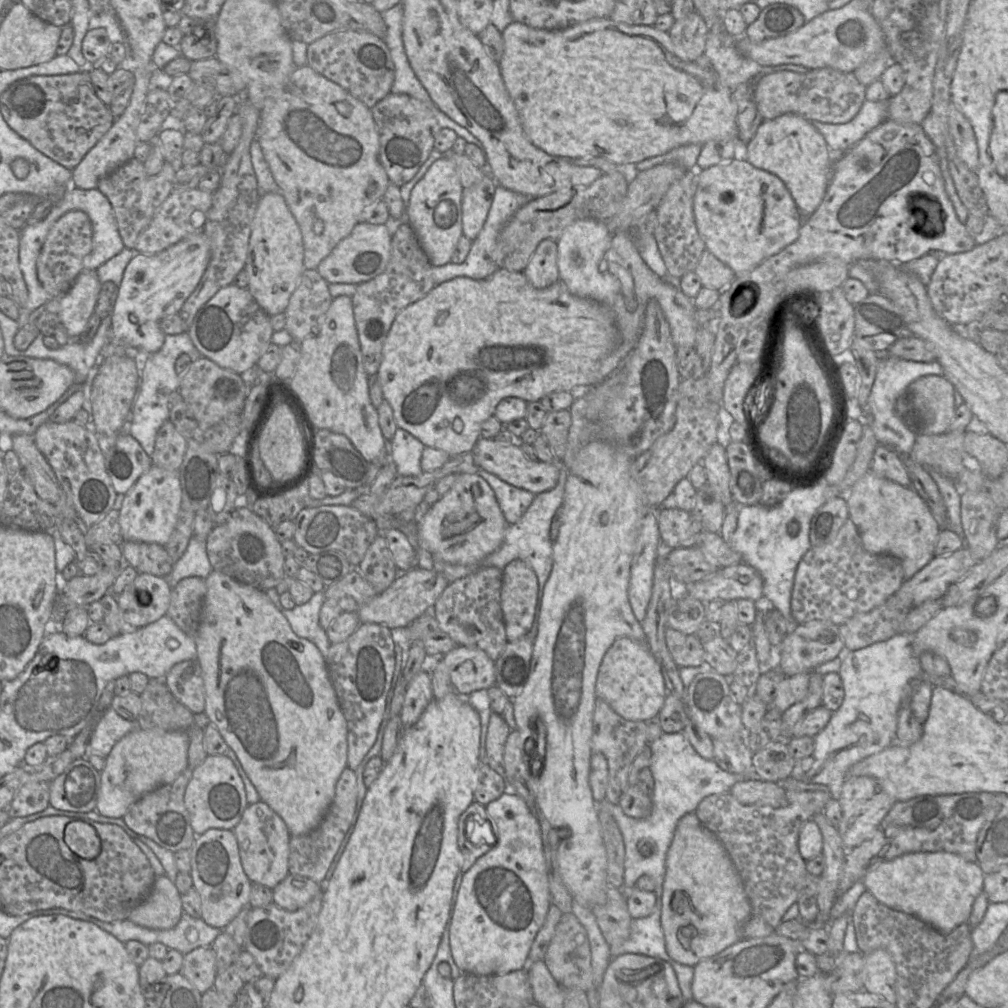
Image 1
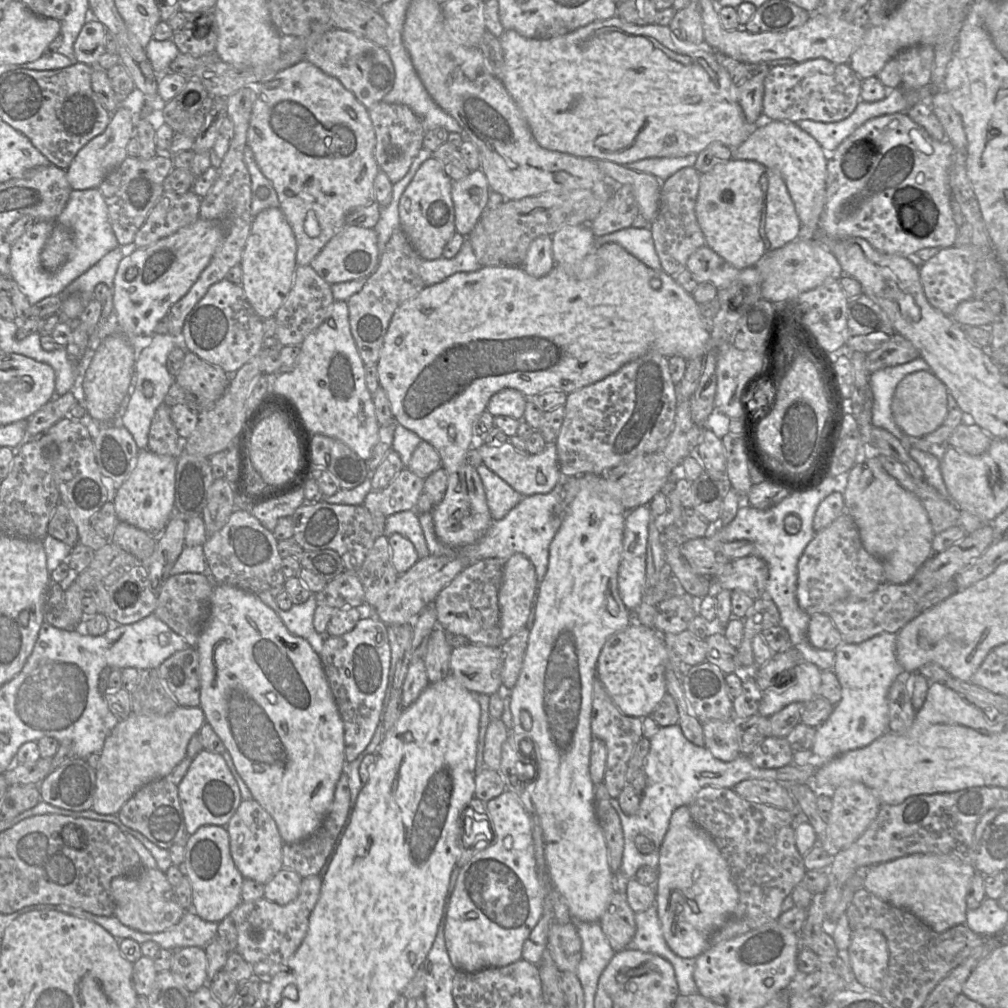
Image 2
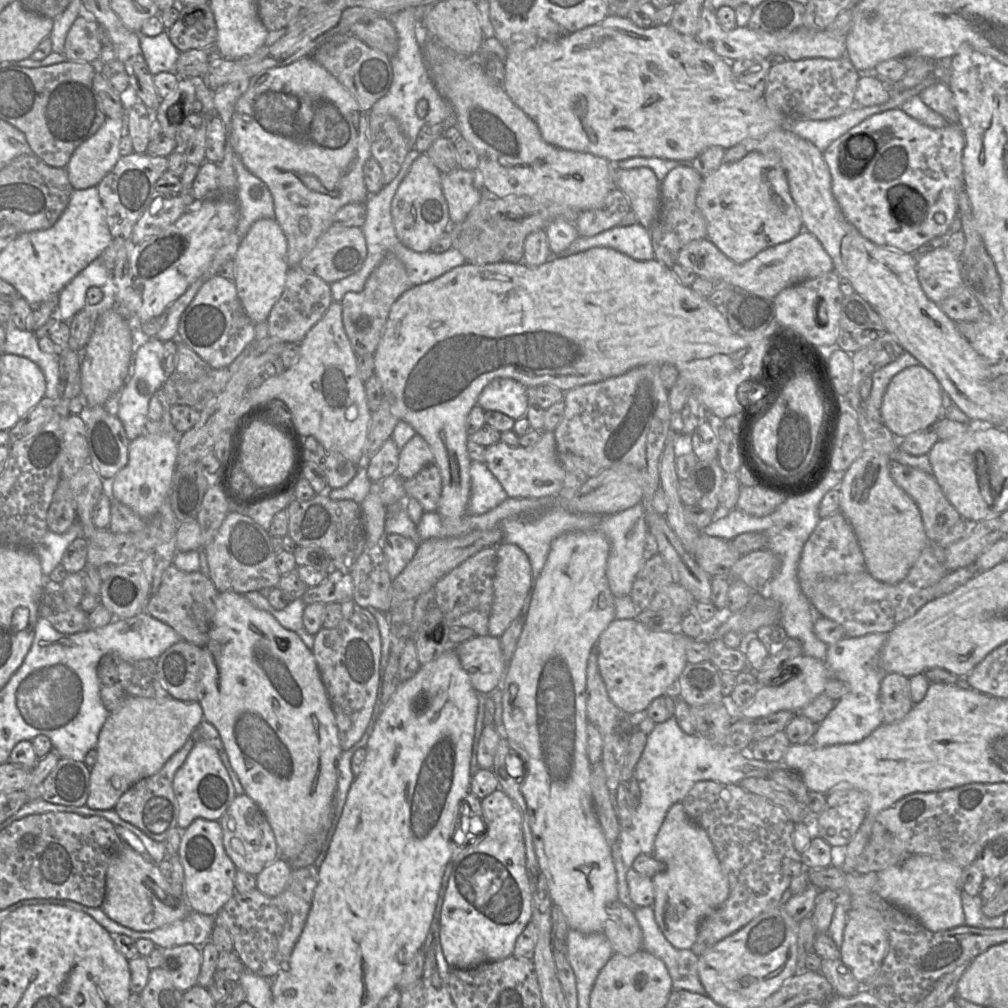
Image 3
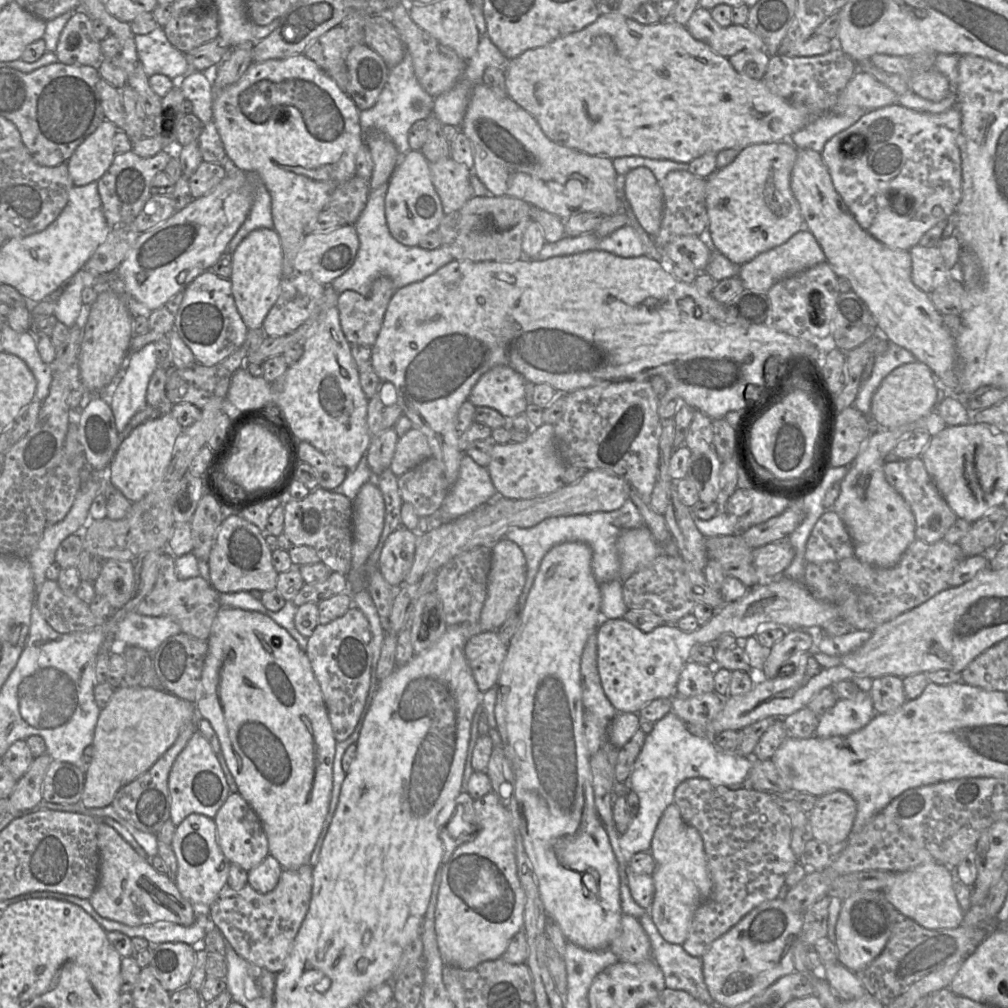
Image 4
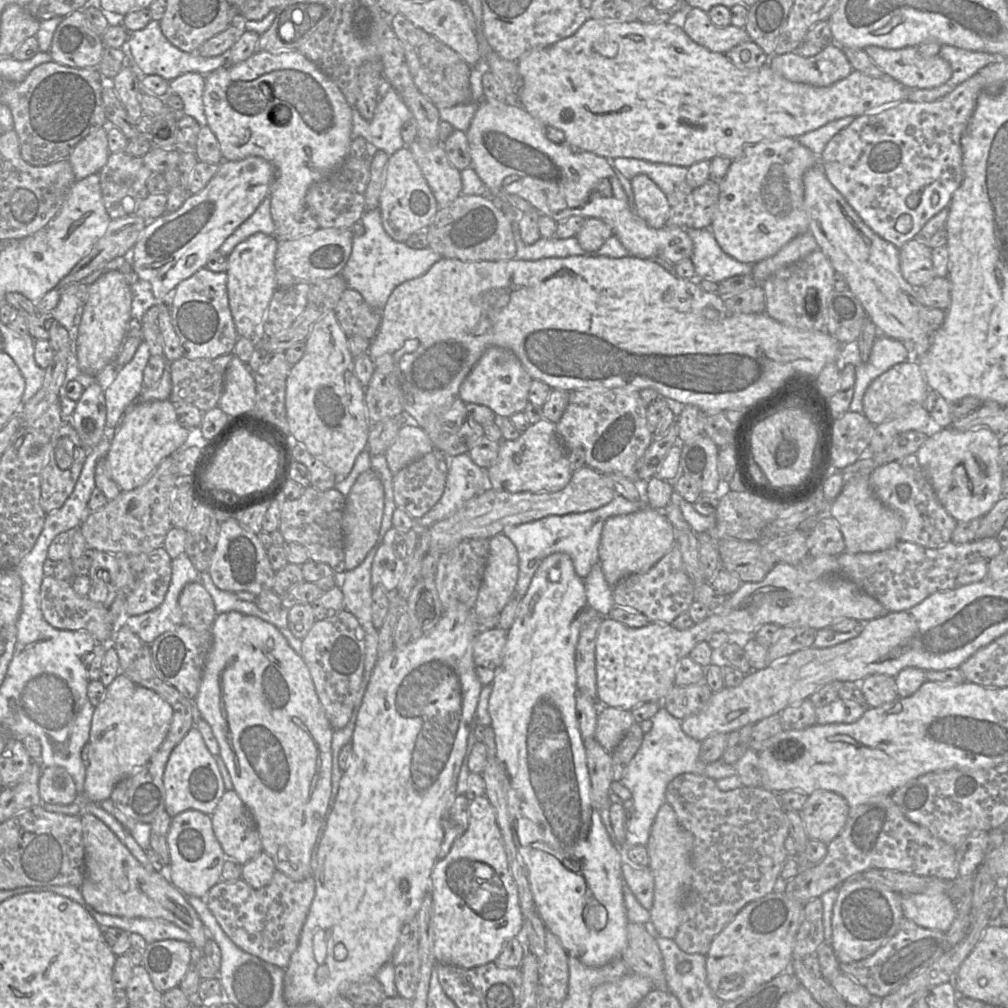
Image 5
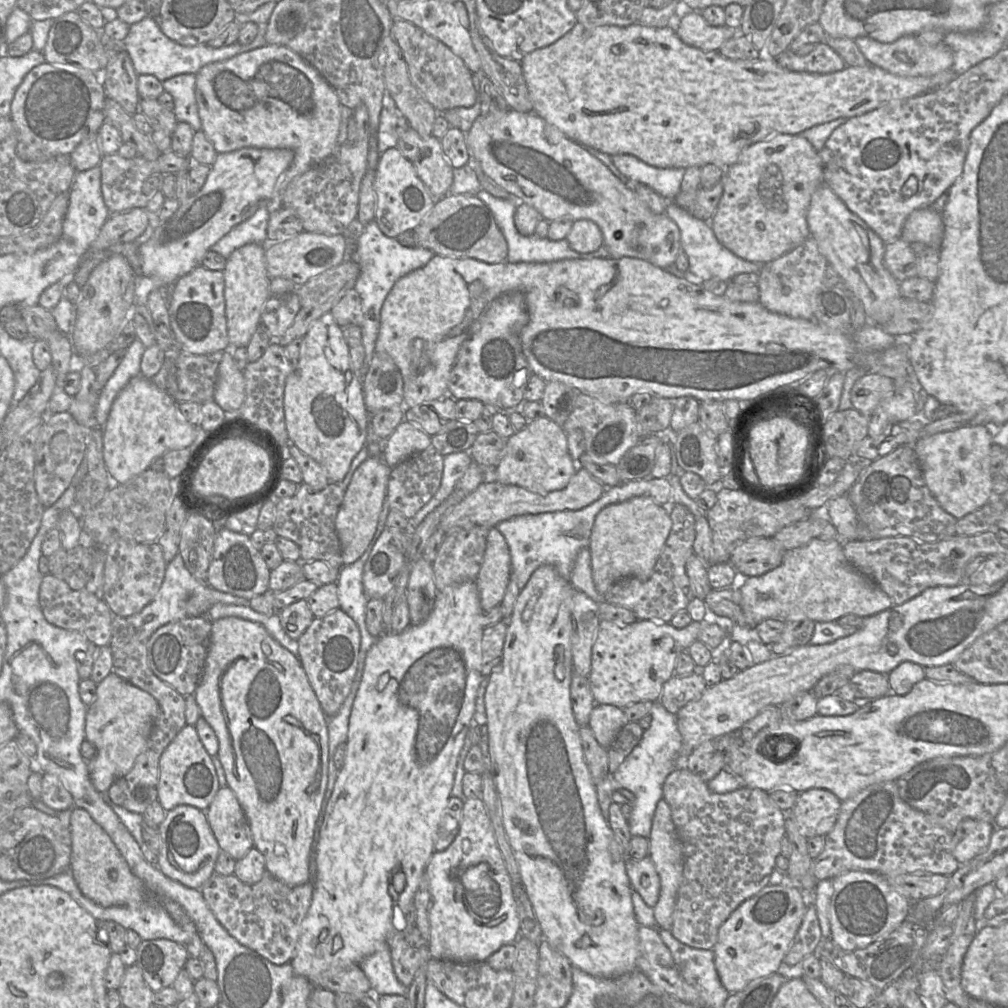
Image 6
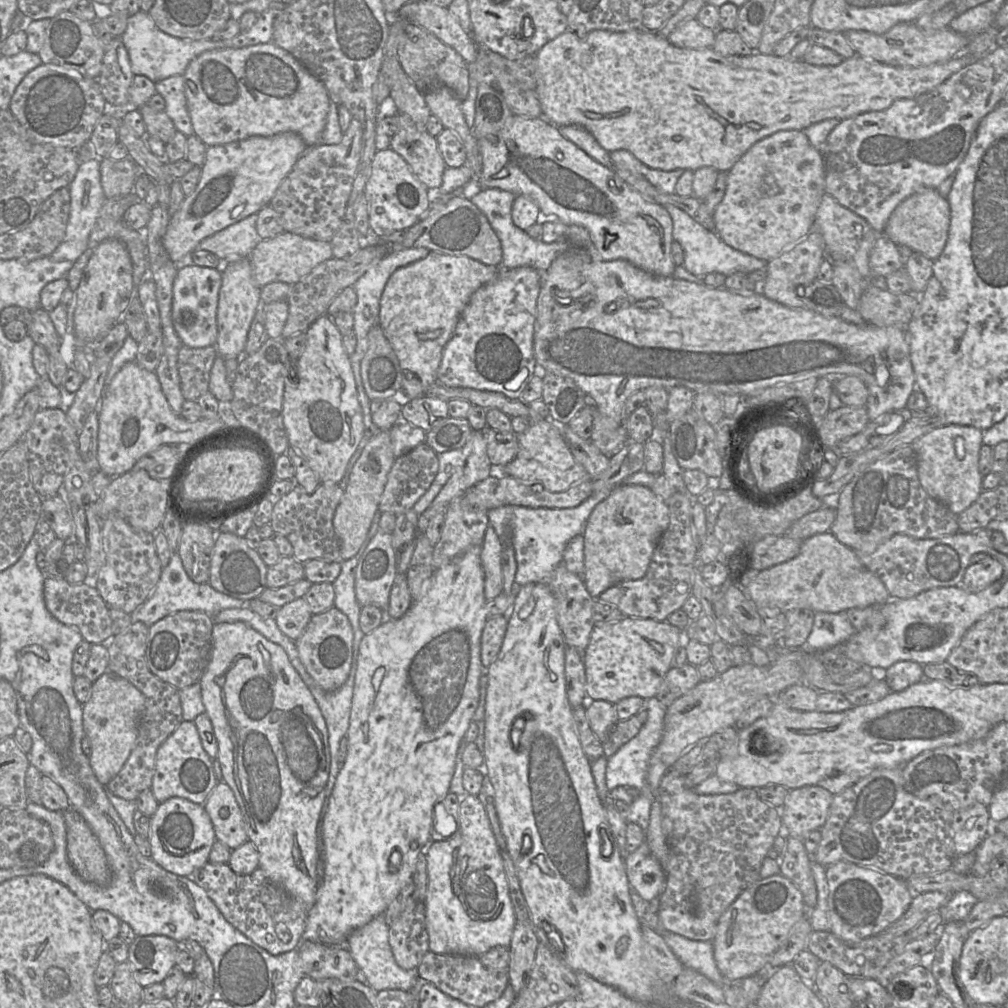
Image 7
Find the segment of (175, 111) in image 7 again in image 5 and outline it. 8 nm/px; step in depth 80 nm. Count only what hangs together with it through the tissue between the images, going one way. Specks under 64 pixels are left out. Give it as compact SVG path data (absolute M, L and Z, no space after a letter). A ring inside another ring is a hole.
M187 72L169 81L170 93L178 95L183 103L183 114L193 117L202 128L207 125L203 93L205 77L196 72Z

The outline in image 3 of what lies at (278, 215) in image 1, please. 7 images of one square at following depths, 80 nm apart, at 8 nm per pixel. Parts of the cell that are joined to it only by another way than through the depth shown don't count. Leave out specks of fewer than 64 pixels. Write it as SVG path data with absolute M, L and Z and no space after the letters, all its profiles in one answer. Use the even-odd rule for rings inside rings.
M275 218L257 220L241 239L234 257L234 284L242 307L255 324L267 321L271 309L282 295L289 271L287 247L287 239Z

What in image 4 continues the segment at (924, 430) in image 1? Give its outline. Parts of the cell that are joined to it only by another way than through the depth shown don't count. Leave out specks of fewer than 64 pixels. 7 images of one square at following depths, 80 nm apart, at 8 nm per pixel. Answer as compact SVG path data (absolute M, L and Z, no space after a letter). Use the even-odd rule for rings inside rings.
M918 360L895 368L882 380L873 394L870 411L873 422L878 428L884 429L916 422L933 411L939 387L940 383L934 373Z

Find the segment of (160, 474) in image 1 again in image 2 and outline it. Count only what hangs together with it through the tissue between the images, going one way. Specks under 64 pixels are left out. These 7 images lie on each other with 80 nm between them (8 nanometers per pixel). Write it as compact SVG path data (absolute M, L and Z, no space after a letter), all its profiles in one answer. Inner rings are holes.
M141 449L135 468L113 499L119 521L158 536L174 514L176 468L177 458Z

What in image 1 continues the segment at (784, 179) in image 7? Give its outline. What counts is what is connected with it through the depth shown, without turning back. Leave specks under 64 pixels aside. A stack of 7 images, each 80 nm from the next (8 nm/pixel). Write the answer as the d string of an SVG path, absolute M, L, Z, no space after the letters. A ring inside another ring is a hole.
M742 154L728 162L697 170L693 214L705 248L735 273L754 268L793 243L799 236L804 219L784 182L776 175L754 167Z

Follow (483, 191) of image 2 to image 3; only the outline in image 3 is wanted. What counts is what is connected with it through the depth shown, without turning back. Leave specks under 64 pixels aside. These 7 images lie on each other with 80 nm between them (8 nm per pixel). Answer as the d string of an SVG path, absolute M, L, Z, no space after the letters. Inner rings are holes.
M458 167L447 174L441 173L442 192L447 201L451 223L461 223L481 200L477 182L477 171L467 171Z

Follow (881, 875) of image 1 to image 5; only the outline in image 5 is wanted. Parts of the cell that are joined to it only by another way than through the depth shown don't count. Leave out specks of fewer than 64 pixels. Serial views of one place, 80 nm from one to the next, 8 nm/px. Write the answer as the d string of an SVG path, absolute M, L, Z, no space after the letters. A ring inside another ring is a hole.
M946 892L900 895L904 917L921 927L946 932L957 916L955 904Z

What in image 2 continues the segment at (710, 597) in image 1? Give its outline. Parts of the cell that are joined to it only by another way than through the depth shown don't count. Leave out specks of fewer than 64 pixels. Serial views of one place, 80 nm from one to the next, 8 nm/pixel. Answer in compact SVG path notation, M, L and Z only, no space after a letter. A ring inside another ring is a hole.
M759 556L738 558L731 561L722 574L711 578L709 595L715 597L723 589L740 590L755 601L766 595L768 578L768 566Z

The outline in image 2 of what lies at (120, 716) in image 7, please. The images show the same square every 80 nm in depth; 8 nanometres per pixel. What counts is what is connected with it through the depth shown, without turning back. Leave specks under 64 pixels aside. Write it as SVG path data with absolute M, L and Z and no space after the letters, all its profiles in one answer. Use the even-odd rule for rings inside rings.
M178 705L165 715L132 713L120 720L107 736L96 768L96 791L92 810L103 815L117 815L122 806L144 785L170 774L185 758L193 735L206 722L200 706Z

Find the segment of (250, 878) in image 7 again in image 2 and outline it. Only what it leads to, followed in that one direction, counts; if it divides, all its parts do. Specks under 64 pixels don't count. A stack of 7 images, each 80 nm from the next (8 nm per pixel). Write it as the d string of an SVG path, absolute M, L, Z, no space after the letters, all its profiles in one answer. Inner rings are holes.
M320 875L302 879L299 894L286 905L267 900L242 901L231 913L238 932L236 951L252 966L254 977L262 983L270 983L277 974L285 971L289 959L303 942L309 926L309 918L321 891Z

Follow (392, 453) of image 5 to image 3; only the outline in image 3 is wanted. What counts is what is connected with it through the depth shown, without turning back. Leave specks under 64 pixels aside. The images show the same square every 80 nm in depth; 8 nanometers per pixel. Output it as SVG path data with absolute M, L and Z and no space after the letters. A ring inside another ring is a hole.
M416 433L399 450L396 473L403 479L409 479L433 462L434 456L428 443L420 434Z

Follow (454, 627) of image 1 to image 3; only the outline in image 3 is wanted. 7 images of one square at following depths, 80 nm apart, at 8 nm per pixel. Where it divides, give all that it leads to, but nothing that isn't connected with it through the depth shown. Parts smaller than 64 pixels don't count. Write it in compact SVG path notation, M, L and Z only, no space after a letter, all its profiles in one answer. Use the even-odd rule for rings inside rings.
M487 547L466 559L436 583L436 603L449 627L468 627L477 636L489 635L488 621L494 598L496 564L496 547Z

